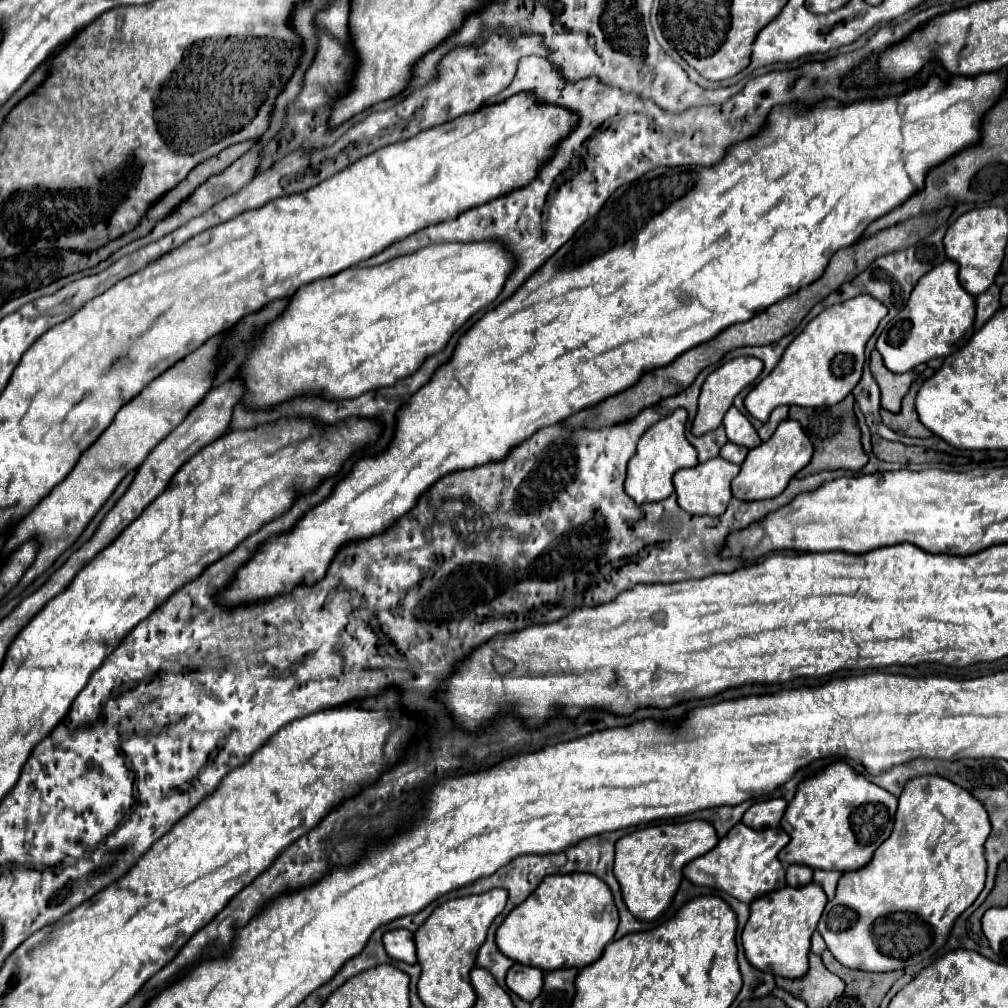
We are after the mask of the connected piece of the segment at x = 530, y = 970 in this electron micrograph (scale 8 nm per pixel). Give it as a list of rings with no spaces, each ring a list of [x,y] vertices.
[[[514,963],[514,967],[506,975],[506,985],[524,1001],[534,1001],[542,993],[542,983],[544,973],[536,967],[526,967],[522,963]]]

